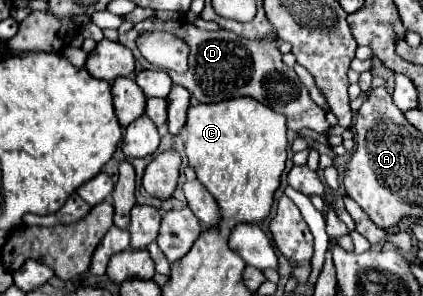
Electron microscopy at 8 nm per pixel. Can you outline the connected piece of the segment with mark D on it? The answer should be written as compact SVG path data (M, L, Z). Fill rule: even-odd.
M149 17L149 19L135 23L133 29L119 35L118 38L122 45L133 51L134 58L145 69L151 69L151 65L137 51L136 39L143 31L157 31L157 29L165 29L165 31L175 33L177 37L185 39L187 45L191 47L189 75L181 75L181 79L177 75L173 75L173 81L181 83L185 89L189 89L197 101L217 103L217 101L225 101L231 97L243 97L243 95L255 97L257 101L265 103L273 111L283 113L287 117L287 127L291 131L313 129L319 135L329 135L331 125L325 119L325 111L311 101L307 89L301 85L295 71L289 69L289 73L287 73L287 67L283 65L281 53L277 49L279 39L271 41L271 43L269 41L245 41L243 37L239 37L231 31L203 31L183 19L161 21L157 17Z

